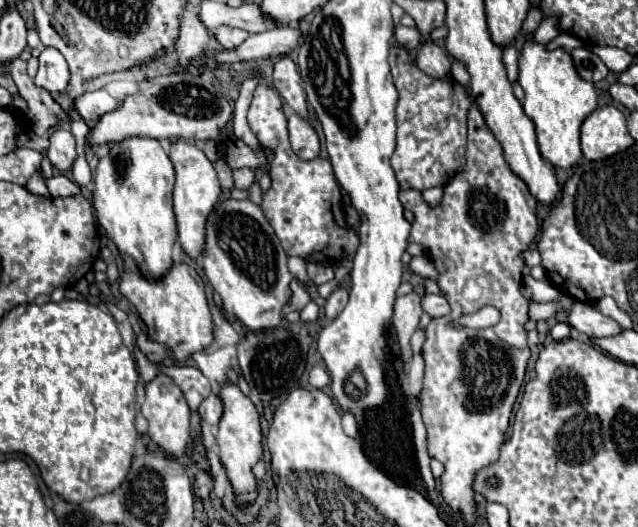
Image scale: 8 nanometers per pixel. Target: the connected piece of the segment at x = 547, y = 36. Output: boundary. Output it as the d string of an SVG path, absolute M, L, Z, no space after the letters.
M546 16L546 18L542 20L542 24L538 26L538 30L534 32L534 40L540 42L540 44L548 44L548 42L554 40L558 34L560 34L558 18L556 18L556 16Z

